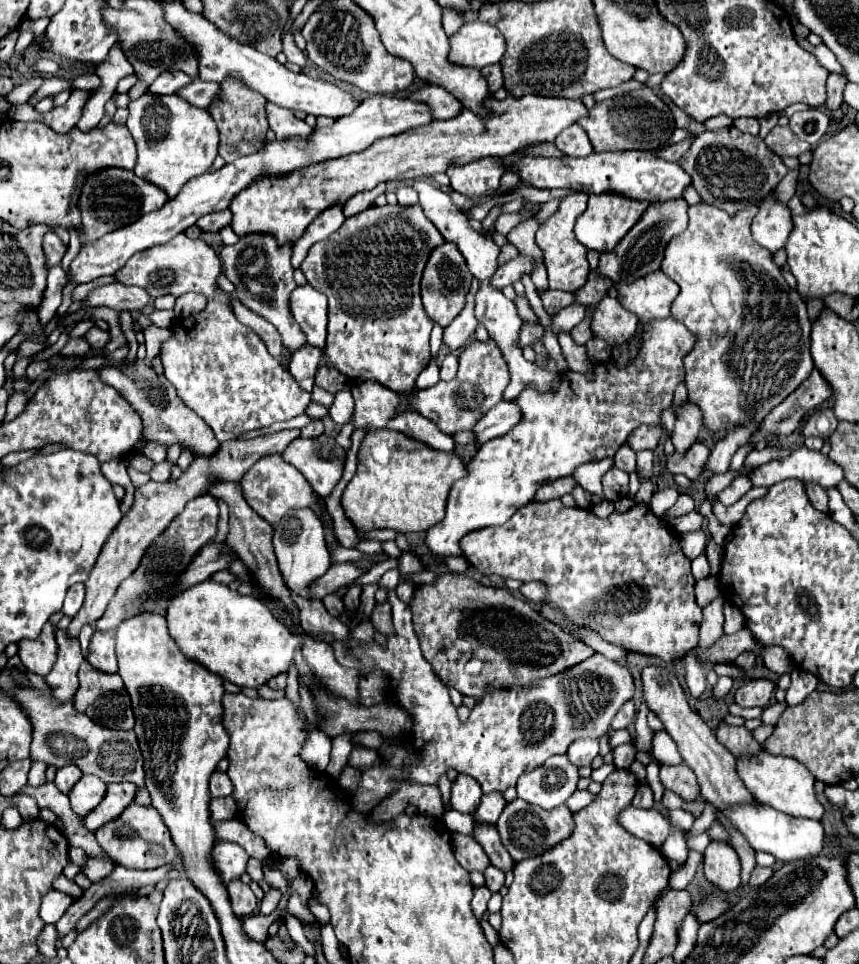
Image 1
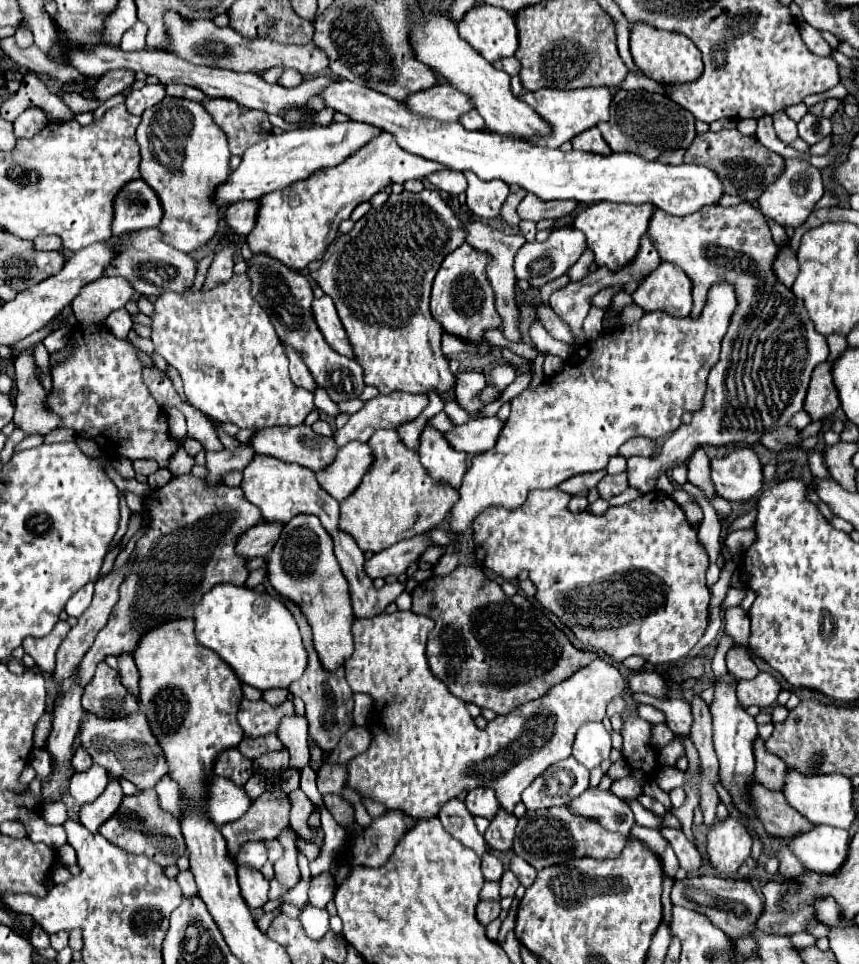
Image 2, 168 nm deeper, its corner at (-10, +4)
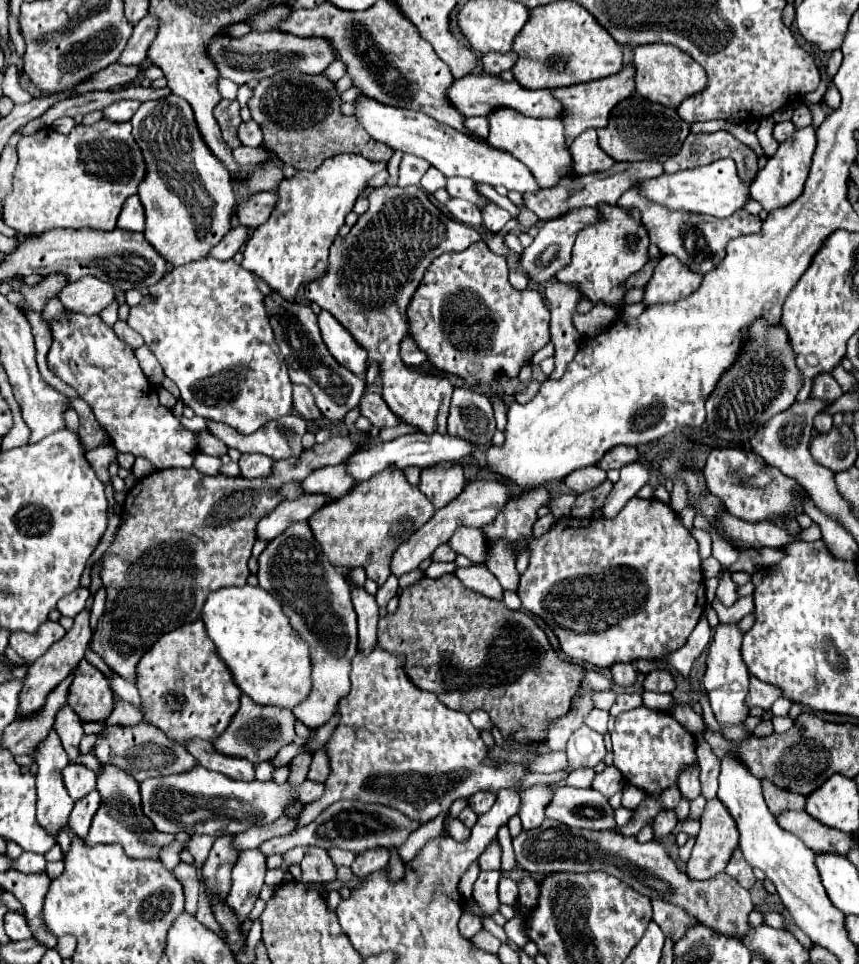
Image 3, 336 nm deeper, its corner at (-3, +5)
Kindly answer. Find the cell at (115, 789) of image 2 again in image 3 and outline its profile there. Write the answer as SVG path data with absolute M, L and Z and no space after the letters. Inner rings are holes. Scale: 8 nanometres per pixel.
M91 791L87 797L83 797L81 801L75 803L71 817L69 817L69 827L77 837L83 839L87 835L91 819L93 819L95 811L99 809L99 803L101 803L101 797L97 791Z

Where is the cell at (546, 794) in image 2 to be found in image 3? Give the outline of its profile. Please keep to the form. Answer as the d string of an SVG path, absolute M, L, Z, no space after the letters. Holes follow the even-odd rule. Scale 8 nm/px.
M533 785L527 791L521 791L521 809L519 817L523 823L523 829L537 829L543 821L543 813L547 803L551 801L553 791L545 785Z

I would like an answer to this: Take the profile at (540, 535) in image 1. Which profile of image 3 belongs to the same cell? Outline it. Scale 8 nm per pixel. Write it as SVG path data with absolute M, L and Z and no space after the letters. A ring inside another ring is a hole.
M537 489L537 491L531 491L527 495L513 497L505 505L505 509L497 515L497 519L491 525L485 525L481 531L483 531L483 535L485 535L487 541L495 541L495 539L509 539L509 541L529 539L527 547L531 549L531 561L529 561L527 571L521 575L521 583L519 583L517 595L521 597L521 603L523 603L525 611L531 611L533 615L541 617L553 629L553 633L557 635L559 647L565 653L565 657L575 659L575 661L583 661L583 663L589 663L589 665L595 665L595 667L601 669L601 667L611 667L613 663L619 663L619 661L631 663L631 661L639 661L639 659L663 659L665 655L681 649L685 645L687 637L691 635L691 631L695 629L699 617L703 615L707 599L705 599L705 583L703 583L703 573L701 573L699 545L693 539L693 535L681 525L679 517L673 513L673 509L669 505L657 501L657 499L639 499L639 497L633 497L621 509L621 513L615 519L573 519L573 517L565 517L565 519L559 519L551 527L551 531L545 533L543 537L531 539L533 523L537 521L537 509L541 505L545 505L547 501L549 501L549 491L547 489Z

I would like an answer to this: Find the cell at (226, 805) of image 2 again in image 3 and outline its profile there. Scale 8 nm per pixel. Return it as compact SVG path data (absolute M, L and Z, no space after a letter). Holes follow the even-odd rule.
M197 765L195 769L187 771L187 773L179 773L179 775L169 775L169 777L155 777L155 779L145 779L139 783L141 787L141 807L143 813L153 821L155 829L161 833L179 833L185 831L189 835L235 835L241 833L245 829L251 827L261 827L261 825L269 825L273 821L277 821L279 817L285 815L285 805L289 805L289 801L293 801L293 797L297 797L297 801L315 801L323 795L325 785L323 783L313 783L313 781L303 781L297 789L289 789L289 783L277 785L275 781L235 781L229 779L221 773L209 771L201 765Z

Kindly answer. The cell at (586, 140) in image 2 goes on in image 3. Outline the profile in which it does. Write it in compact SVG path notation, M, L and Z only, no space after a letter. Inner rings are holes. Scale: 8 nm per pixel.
M595 129L583 131L573 143L571 143L571 155L573 155L573 169L577 175L587 175L587 173L599 173L599 171L609 171L615 161L599 147L597 143L597 133Z

